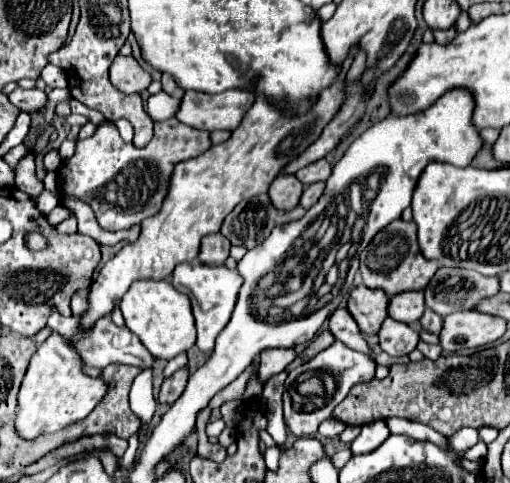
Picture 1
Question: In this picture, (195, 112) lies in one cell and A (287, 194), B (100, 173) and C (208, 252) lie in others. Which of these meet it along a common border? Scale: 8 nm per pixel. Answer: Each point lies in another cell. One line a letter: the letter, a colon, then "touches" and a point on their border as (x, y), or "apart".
A: apart
B: touches (190, 125)
C: apart

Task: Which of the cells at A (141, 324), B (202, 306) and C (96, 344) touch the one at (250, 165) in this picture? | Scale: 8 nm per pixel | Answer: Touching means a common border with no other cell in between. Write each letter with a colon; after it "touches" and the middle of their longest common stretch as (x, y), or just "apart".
A: touches (141, 279)
B: touches (180, 263)
C: touches (95, 323)

